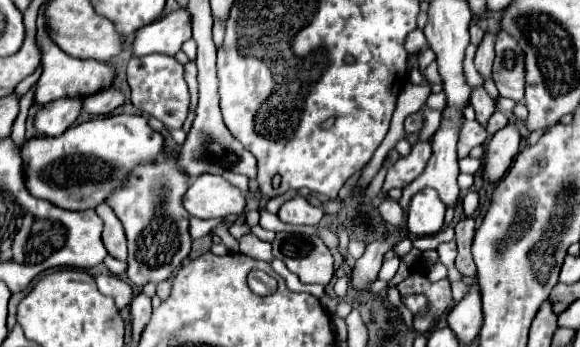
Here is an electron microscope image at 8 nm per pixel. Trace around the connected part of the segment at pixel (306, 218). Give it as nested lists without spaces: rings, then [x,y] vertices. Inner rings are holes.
[[[296,195],[280,207],[278,217],[290,225],[318,225],[324,217],[324,211],[316,205],[310,205],[304,197]]]

